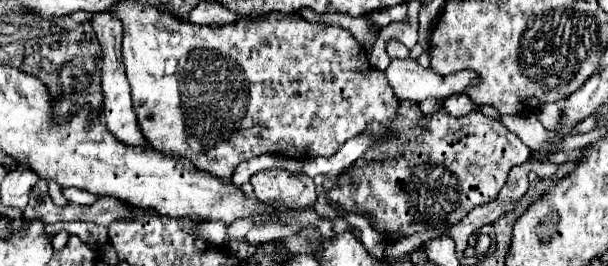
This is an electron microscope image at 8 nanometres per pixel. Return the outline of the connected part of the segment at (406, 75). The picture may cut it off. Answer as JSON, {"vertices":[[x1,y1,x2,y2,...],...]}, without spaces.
{"vertices":[[392,58,386,68,386,78,398,100,420,102,426,98,448,98,452,94,462,94,466,86,474,84,478,78,474,72,464,70,450,76,440,76,432,68,422,68,416,60]]}

